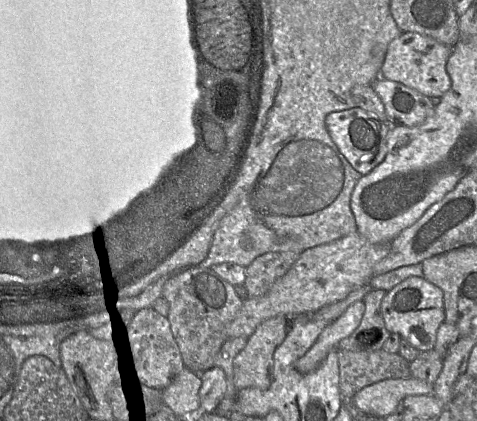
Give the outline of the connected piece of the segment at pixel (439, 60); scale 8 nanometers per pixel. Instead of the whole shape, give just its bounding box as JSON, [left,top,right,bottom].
[381,32,452,97]

